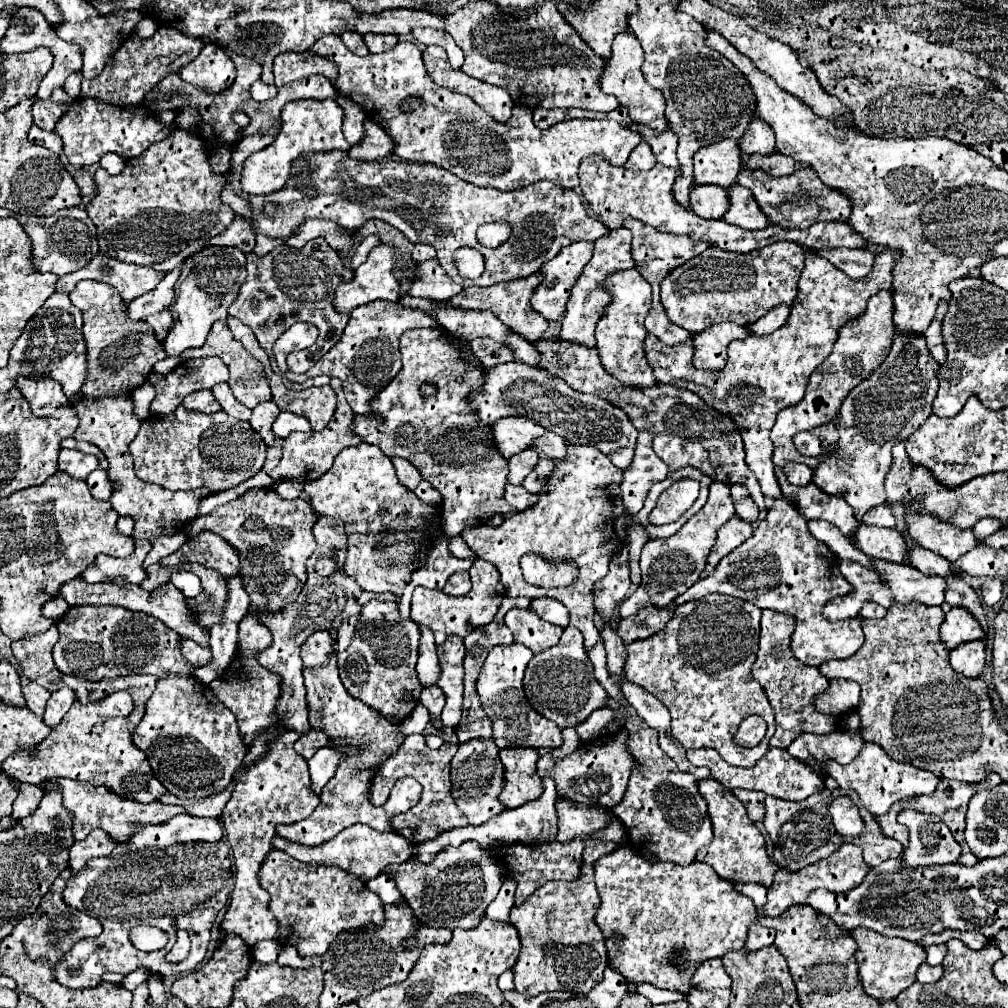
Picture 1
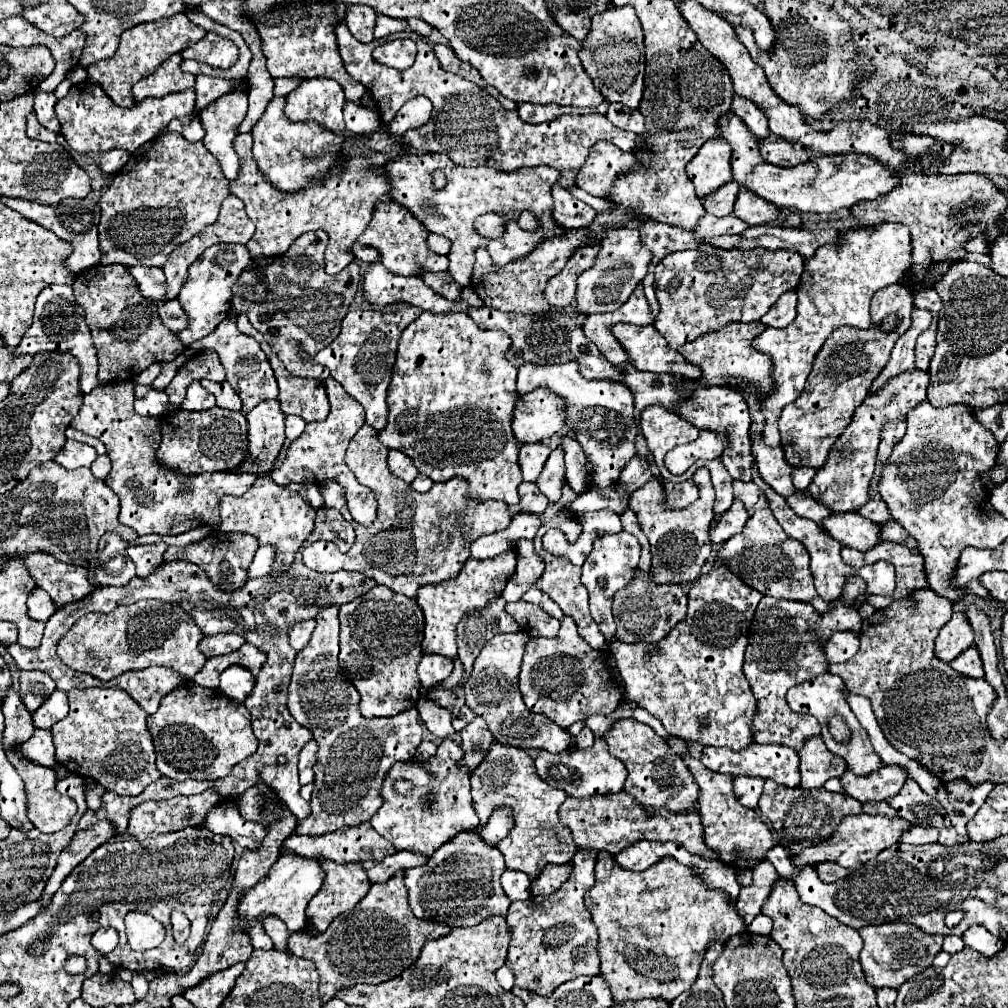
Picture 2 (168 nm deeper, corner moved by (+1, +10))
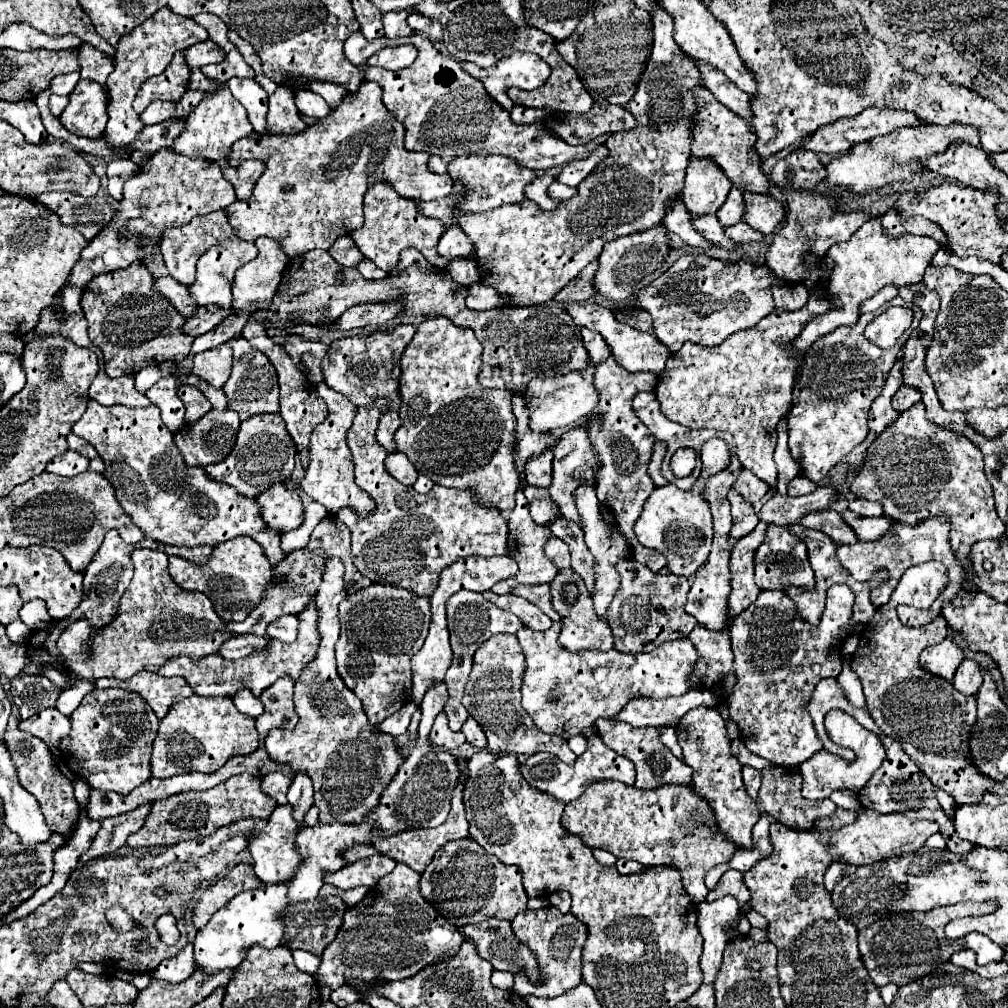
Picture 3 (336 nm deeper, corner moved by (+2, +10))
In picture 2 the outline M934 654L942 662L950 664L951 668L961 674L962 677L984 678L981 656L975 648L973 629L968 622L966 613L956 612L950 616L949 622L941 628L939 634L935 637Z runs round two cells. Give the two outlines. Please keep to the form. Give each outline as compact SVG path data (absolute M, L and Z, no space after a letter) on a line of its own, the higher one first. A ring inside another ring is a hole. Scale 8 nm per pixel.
M956 612L935 637L934 654L950 664L959 654L974 646L974 634L966 613Z
M971 646L971 649L965 650L959 654L955 660L950 663L951 668L962 677L966 678L984 678L984 670L980 654L977 648Z

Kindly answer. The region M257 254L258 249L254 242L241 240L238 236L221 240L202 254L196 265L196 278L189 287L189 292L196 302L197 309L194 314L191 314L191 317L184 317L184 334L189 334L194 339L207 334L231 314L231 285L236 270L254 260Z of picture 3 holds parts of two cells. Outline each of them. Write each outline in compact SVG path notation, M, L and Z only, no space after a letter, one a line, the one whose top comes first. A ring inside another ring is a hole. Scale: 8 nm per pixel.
M238 236L221 240L210 246L202 257L198 259L196 265L196 278L189 287L189 292L195 300L197 307L216 306L222 310L231 309L232 294L231 285L234 280L236 270L241 266L254 260L258 254L258 249L254 242L241 240Z
M216 306L197 307L191 317L184 317L183 331L193 338L207 334L215 326L219 326L231 314L231 309L222 310Z

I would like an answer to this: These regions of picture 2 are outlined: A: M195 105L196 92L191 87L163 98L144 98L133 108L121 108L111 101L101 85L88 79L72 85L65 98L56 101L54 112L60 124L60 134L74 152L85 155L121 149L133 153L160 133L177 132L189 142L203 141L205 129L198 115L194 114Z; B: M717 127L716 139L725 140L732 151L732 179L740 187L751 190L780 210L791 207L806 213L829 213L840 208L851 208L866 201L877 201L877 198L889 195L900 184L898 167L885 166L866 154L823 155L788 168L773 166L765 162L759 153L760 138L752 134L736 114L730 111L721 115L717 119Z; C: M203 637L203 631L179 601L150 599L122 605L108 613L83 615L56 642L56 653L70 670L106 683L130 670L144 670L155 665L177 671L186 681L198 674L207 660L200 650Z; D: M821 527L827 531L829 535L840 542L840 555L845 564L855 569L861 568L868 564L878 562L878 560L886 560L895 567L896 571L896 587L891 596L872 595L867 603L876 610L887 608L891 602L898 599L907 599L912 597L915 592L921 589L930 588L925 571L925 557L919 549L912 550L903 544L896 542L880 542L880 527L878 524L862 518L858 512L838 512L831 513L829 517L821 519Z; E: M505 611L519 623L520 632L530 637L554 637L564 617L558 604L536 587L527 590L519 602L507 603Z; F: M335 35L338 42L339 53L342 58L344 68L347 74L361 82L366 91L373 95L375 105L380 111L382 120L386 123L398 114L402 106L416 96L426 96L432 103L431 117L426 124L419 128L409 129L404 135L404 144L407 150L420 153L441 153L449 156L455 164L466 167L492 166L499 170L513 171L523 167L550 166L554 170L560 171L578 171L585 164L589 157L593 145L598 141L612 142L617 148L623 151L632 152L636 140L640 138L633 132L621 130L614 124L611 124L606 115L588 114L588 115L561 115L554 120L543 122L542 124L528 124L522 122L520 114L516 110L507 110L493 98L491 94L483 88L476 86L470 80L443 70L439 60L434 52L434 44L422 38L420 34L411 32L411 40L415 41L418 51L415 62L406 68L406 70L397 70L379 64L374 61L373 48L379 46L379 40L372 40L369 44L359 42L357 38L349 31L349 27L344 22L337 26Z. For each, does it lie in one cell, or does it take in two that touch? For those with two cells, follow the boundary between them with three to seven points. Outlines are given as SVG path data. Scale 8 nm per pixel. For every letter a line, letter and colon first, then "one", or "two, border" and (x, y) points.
A: two, border (193, 113), (175, 117), (162, 132)
B: one
C: one
D: two, border (880, 542), (865, 550), (846, 546), (840, 547)
E: two, border (522, 600), (524, 599), (538, 605), (559, 620)
F: one

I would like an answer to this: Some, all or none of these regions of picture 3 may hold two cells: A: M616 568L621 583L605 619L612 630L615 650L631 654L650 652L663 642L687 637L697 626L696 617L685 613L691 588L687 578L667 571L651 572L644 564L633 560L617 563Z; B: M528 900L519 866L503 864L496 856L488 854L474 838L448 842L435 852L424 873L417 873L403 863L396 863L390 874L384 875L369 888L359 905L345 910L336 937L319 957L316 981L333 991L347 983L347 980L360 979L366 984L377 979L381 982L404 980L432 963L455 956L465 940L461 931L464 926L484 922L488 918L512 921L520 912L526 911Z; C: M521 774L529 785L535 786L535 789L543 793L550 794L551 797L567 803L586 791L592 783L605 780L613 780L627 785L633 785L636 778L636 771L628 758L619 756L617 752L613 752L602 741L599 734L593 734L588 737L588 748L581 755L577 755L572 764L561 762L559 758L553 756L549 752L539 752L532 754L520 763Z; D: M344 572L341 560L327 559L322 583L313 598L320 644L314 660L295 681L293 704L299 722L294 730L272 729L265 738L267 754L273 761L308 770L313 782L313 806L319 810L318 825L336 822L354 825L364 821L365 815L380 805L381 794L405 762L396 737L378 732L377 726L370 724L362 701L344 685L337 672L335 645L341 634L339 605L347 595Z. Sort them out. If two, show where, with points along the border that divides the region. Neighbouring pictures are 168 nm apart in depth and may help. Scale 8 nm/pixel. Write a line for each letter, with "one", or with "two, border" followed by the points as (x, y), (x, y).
A: one
B: two, border (421, 873), (418, 880), (418, 889), (421, 897), (436, 912), (460, 929)
C: one
D: one

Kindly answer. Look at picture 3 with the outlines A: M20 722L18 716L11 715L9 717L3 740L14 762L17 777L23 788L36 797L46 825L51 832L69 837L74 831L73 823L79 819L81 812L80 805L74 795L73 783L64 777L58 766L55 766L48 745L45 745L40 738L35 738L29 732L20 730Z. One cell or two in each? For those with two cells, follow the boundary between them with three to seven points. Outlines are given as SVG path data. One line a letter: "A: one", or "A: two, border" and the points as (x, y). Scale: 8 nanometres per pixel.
A: one

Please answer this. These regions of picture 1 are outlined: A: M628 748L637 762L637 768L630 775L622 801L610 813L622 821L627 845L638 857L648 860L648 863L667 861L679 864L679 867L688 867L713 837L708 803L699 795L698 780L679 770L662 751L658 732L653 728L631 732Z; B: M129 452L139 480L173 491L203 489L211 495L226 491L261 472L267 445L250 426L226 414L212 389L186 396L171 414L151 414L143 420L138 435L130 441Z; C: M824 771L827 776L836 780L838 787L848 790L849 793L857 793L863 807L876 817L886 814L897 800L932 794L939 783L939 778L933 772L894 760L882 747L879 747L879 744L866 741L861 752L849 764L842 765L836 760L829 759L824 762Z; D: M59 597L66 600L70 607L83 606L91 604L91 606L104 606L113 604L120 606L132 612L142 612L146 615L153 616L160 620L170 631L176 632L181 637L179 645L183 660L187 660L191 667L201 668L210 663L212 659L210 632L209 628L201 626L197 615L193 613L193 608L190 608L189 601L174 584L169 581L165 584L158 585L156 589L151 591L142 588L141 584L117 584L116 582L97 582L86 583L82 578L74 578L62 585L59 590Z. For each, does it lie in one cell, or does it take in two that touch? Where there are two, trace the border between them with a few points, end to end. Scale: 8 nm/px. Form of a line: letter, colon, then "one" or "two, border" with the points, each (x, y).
A: one
B: two, border (181, 405), (188, 409), (205, 413), (212, 413), (220, 408)
C: one
D: two, border (181, 639), (189, 638), (202, 646), (210, 648)

